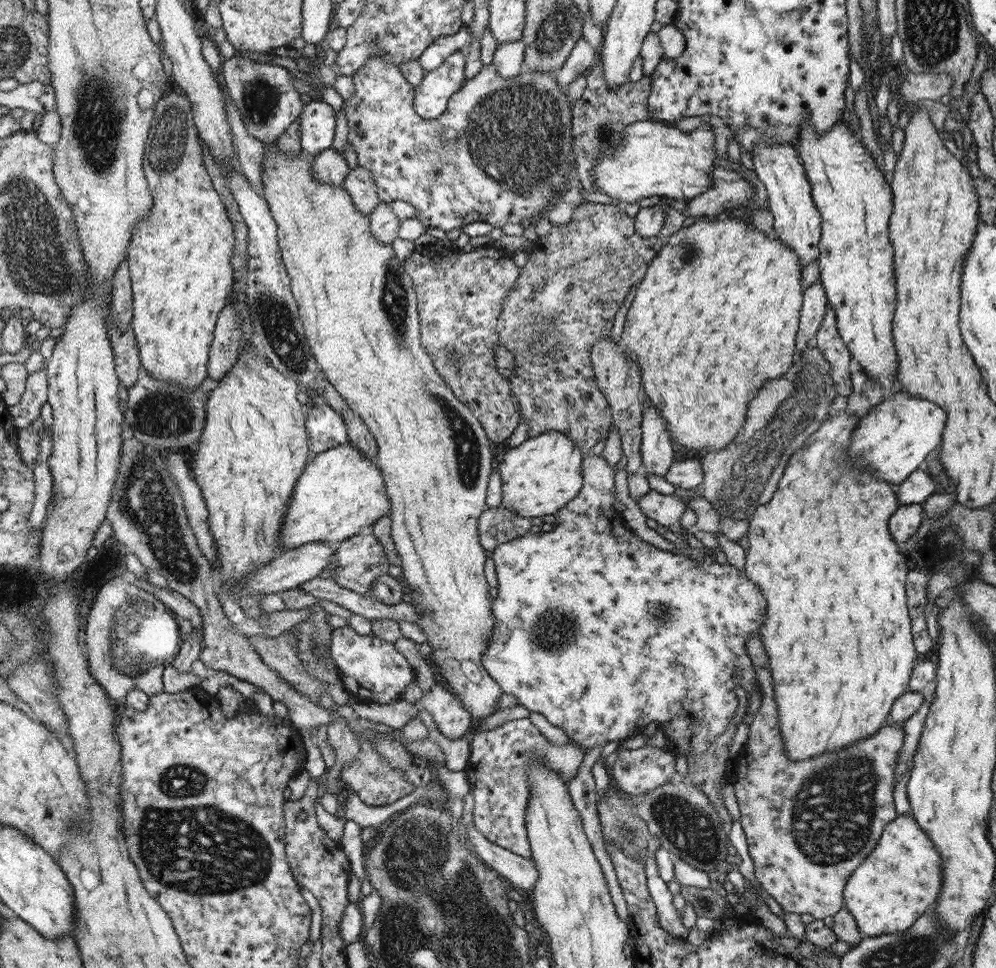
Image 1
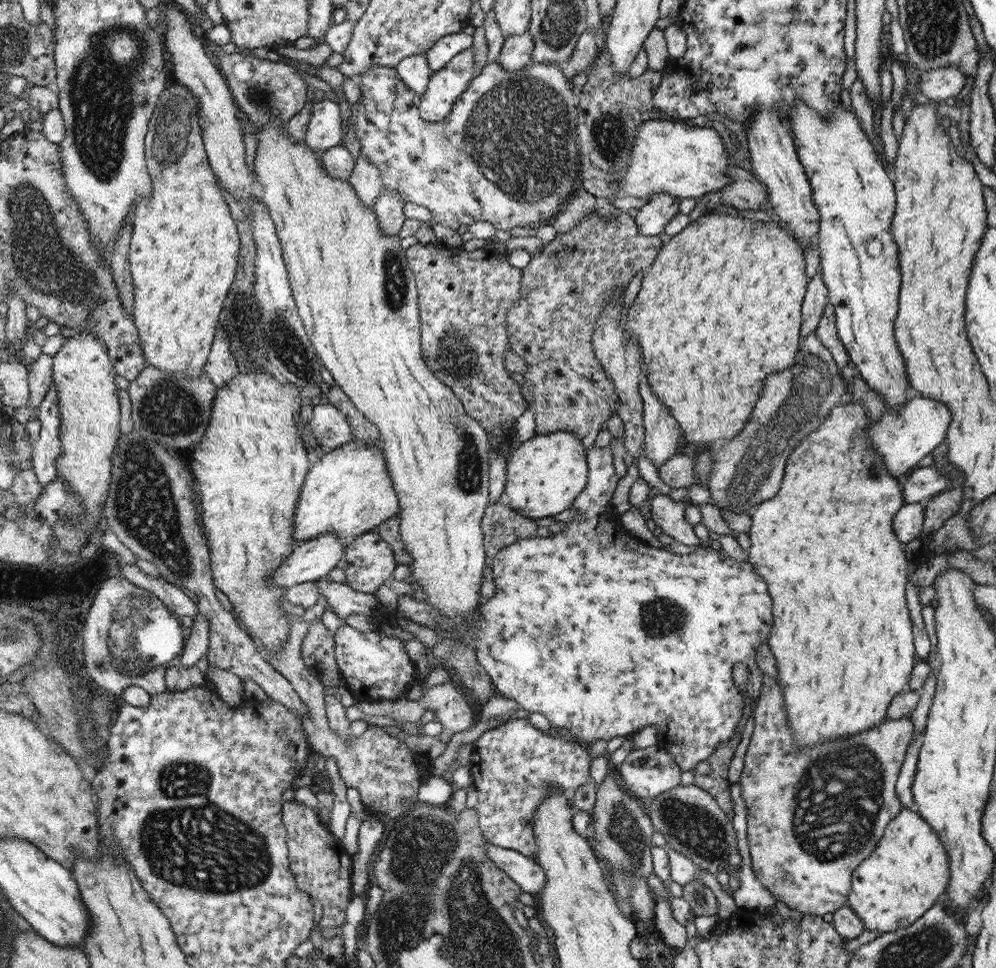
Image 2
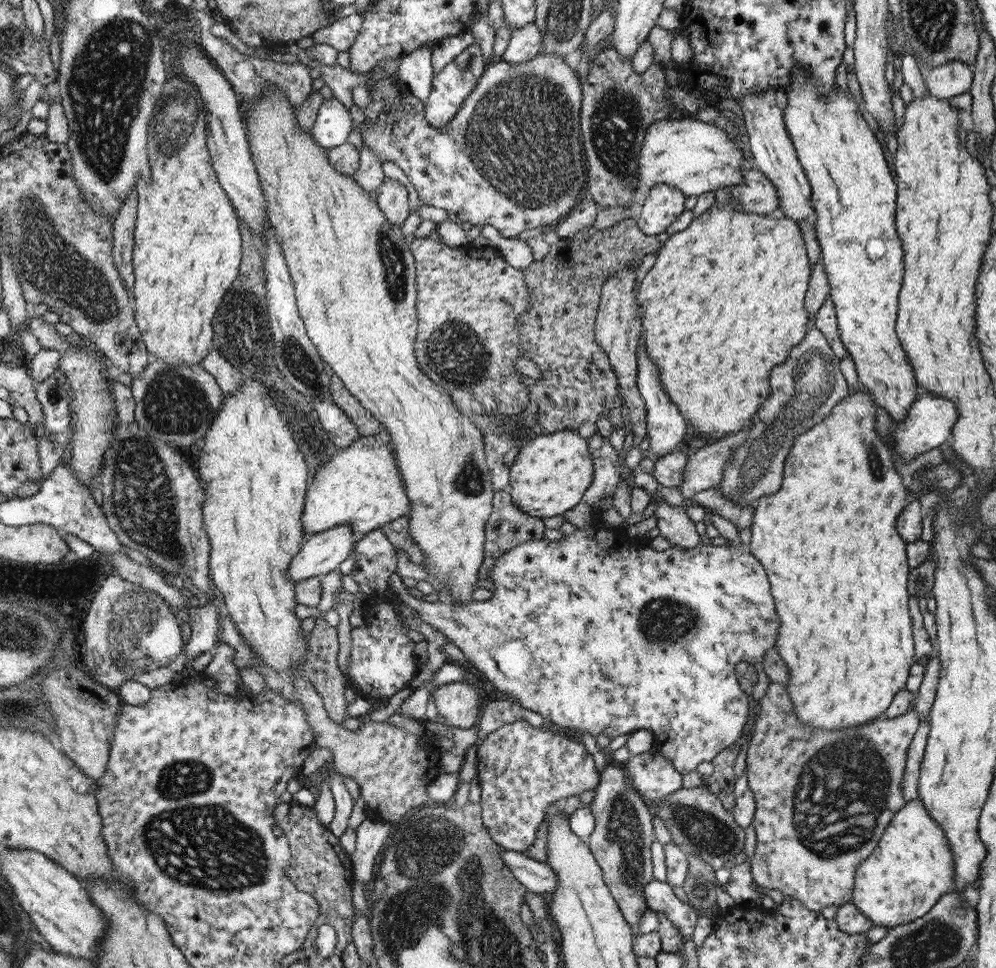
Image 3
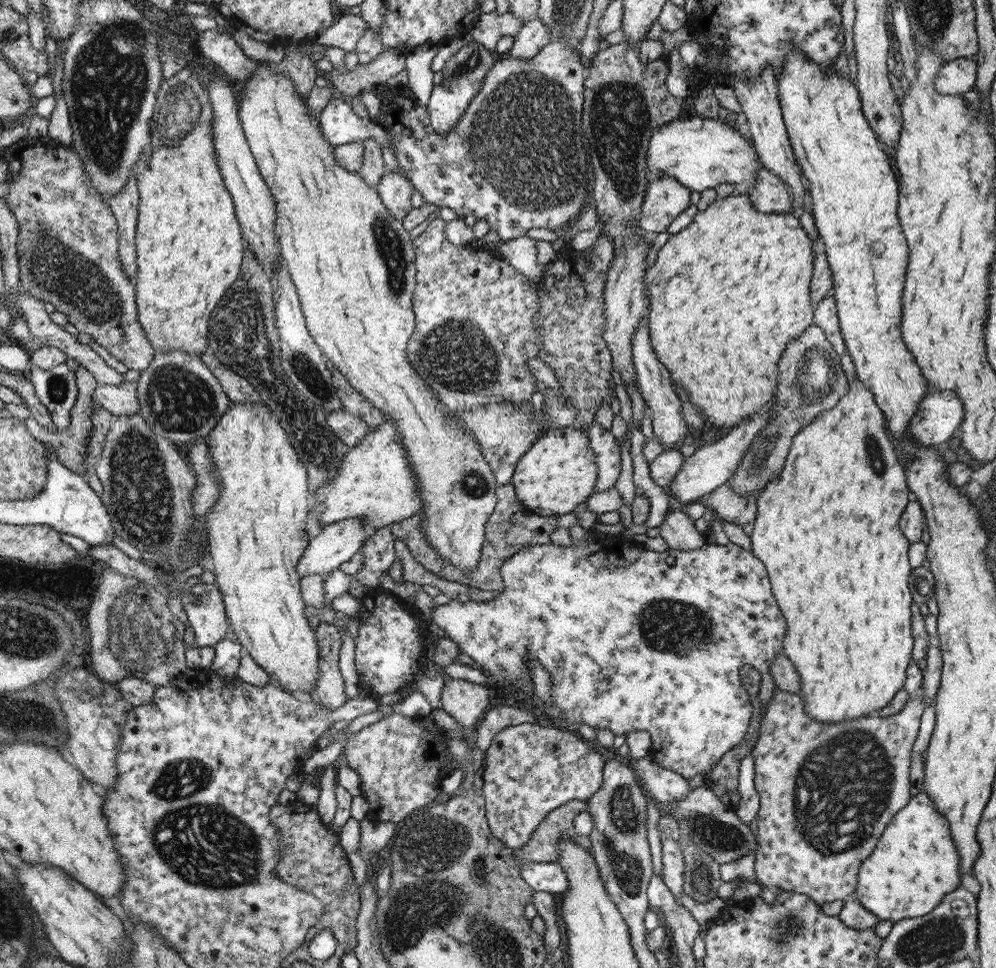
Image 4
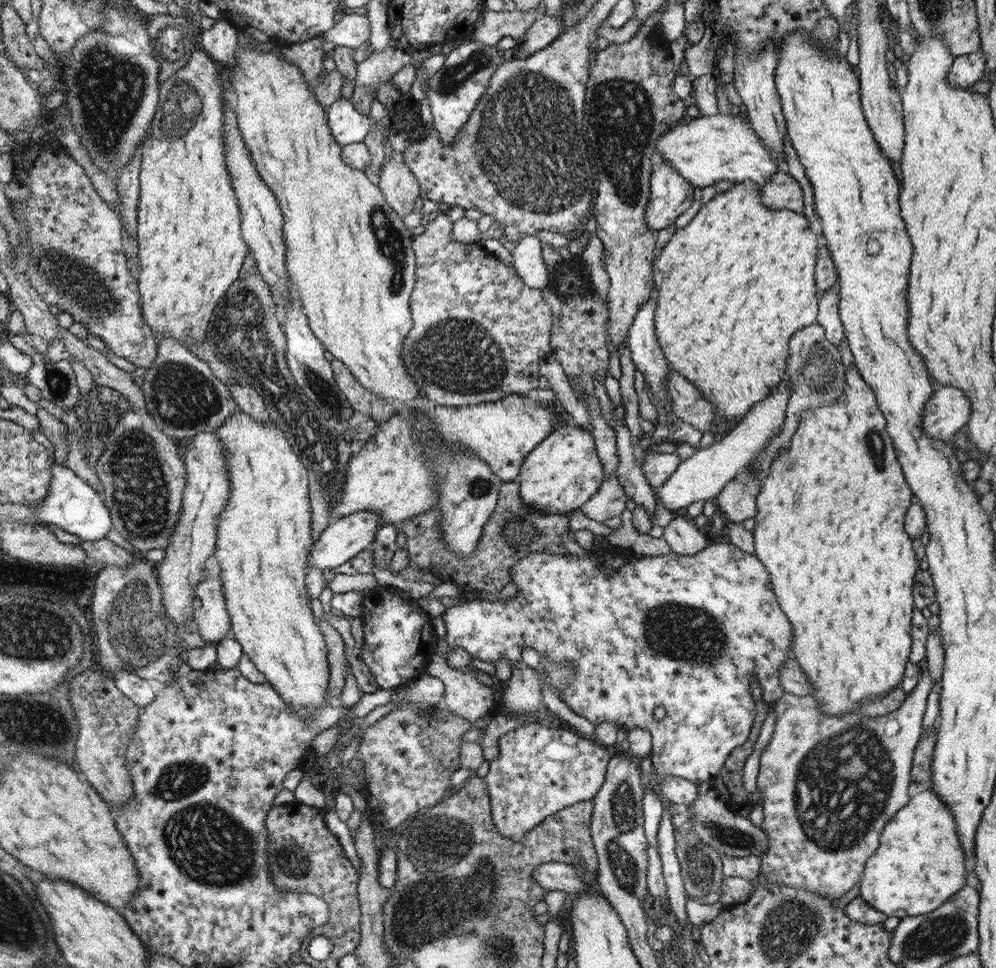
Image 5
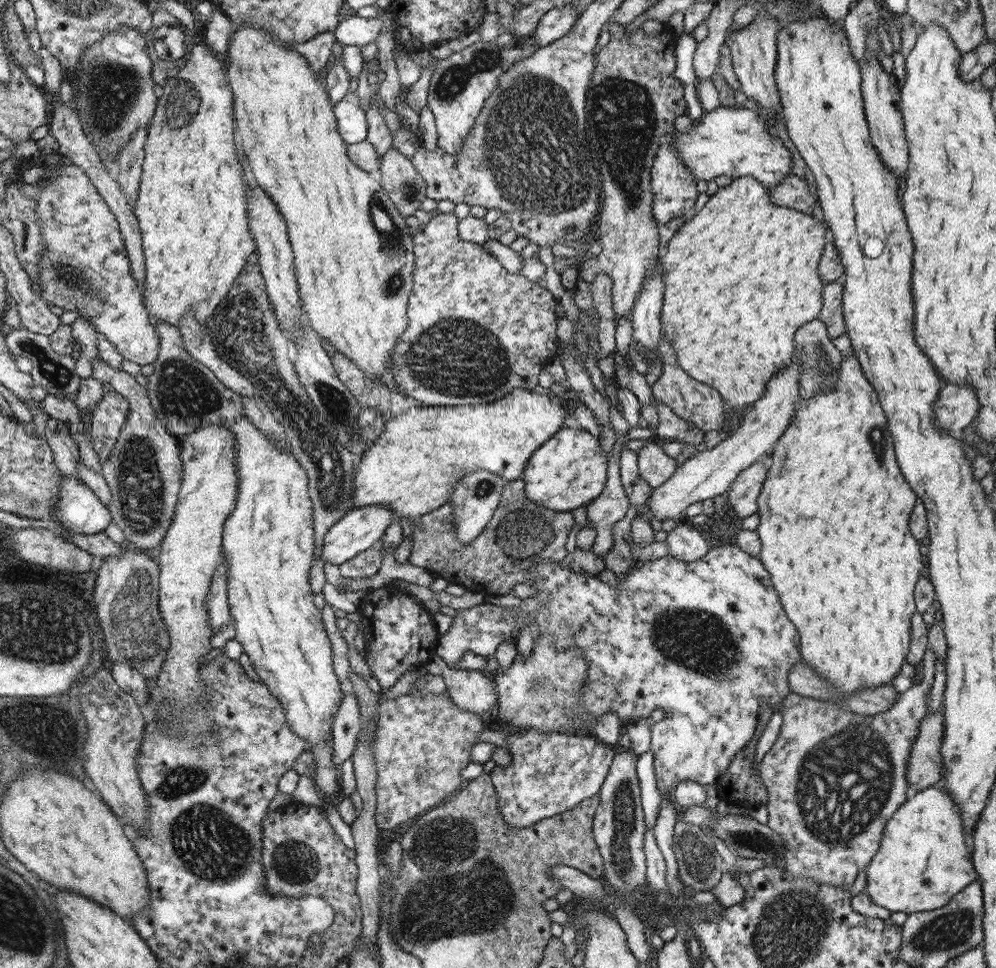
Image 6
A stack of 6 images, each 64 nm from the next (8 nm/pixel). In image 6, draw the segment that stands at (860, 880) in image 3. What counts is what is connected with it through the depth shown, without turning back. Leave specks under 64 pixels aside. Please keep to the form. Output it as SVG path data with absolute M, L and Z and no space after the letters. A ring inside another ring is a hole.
M936 784L918 791L914 798L906 799L886 823L880 848L867 866L865 891L873 898L873 903L890 913L904 912L909 915L943 908L953 896L979 878L973 861L968 860L970 852L964 836L960 807L944 787Z

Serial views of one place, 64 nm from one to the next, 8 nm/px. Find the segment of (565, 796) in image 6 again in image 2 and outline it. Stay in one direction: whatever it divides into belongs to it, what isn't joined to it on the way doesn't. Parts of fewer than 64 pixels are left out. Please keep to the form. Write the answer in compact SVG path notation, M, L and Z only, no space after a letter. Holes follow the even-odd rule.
M527 718L512 719L483 732L474 742L471 761L470 774L478 792L478 824L487 842L529 857L534 857L537 851L533 818L541 800L551 792L553 786L564 795L570 795L591 780L591 756L586 746L569 737L553 738L536 728Z

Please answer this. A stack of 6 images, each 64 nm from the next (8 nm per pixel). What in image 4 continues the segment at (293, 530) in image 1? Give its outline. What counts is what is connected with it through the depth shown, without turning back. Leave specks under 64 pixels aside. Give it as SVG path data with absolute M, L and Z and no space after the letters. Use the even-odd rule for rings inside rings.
M388 419L375 431L366 434L363 441L344 454L336 477L332 477L327 484L318 488L316 495L312 498L312 514L315 521L323 524L322 528L347 518L360 517L373 531L420 514L422 502L420 502L420 494L418 494L419 486L412 474L406 450L402 446L402 436L396 430L396 426L397 424L392 419Z

